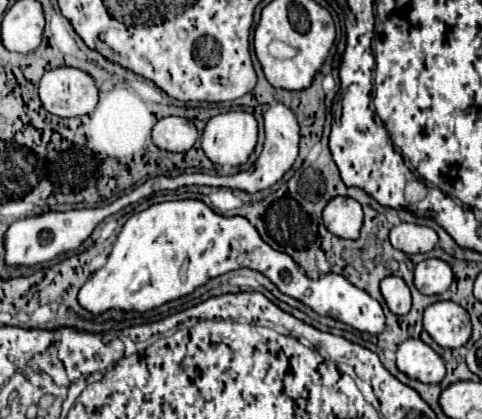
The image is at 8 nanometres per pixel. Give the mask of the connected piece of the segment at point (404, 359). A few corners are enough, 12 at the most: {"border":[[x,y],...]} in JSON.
{"border":[[419,338],[399,344],[397,368],[425,384],[441,382],[445,362]]}

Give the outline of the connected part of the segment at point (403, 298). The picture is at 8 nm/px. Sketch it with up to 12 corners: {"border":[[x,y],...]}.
{"border":[[403,278],[381,280],[389,310],[403,316],[411,308],[411,292]]}

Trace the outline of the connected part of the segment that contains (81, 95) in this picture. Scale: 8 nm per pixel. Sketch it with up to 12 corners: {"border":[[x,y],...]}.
{"border":[[79,68],[47,70],[43,106],[61,118],[89,114],[99,90]]}

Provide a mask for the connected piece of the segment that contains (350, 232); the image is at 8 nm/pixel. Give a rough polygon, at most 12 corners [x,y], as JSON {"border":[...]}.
{"border":[[335,196],[323,210],[331,234],[355,240],[363,208]]}

